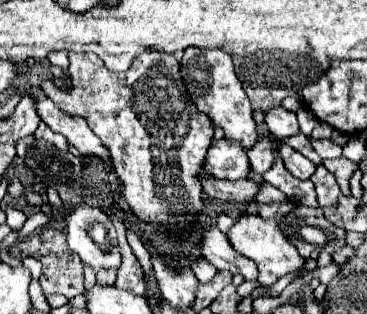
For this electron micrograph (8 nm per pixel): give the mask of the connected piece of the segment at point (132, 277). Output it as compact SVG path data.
M106 207L104 211L110 217L117 233L118 244L122 255L122 267L118 270L115 286L119 289L135 292L137 295L145 295L145 281L143 269L136 256L133 254L126 238L126 229L122 221L116 217L111 209Z

